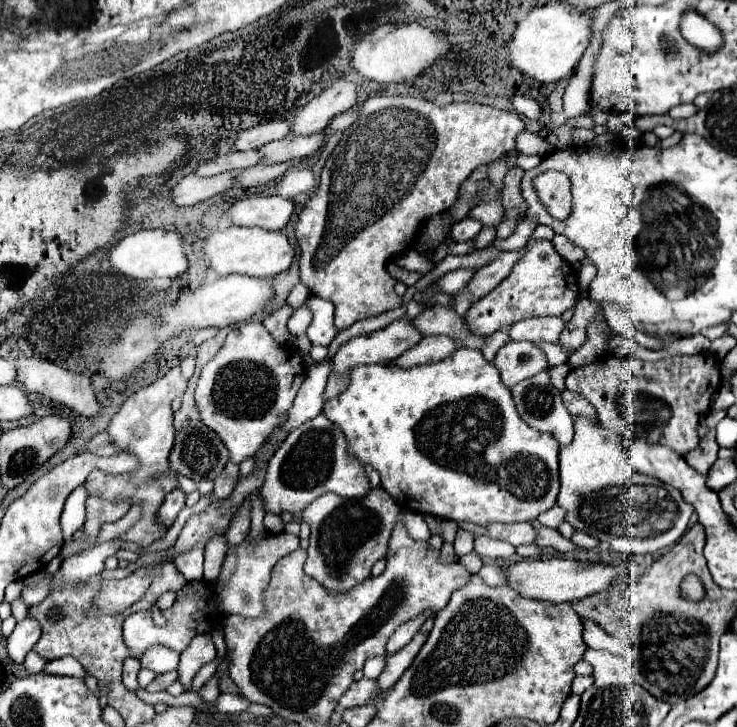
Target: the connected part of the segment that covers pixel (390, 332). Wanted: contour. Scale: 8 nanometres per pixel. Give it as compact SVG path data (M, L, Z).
M401 318L397 322L391 322L383 330L377 330L377 332L371 332L371 334L363 334L363 336L351 338L333 356L333 370L329 374L329 380L327 380L327 388L323 392L323 398L325 400L337 398L349 386L349 370L351 368L355 368L355 366L369 366L369 364L385 364L387 360L391 362L397 356L401 356L405 350L413 348L419 340L421 340L421 332L411 324L411 320L405 320L405 318Z

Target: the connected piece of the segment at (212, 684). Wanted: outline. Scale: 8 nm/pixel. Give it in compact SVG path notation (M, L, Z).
M211 678L199 692L197 692L199 696L201 696L201 700L203 702L207 702L207 704L215 704L217 702L217 696L219 696L219 686L217 686L217 678Z

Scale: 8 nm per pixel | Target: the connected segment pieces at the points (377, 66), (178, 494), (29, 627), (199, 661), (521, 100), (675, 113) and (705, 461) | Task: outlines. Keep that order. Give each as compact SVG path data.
M383 24L363 36L353 48L353 68L361 76L379 84L411 82L433 64L439 64L451 52L453 44L445 38L445 34L431 32L419 24Z
M175 488L175 490L165 498L163 506L159 508L159 520L161 520L165 526L171 526L183 506L185 506L185 494L183 494L183 490Z
M25 618L23 622L17 624L17 628L13 630L13 634L7 638L7 654L13 662L23 664L25 656L31 652L33 644L39 640L41 628L37 624L37 620L33 618Z
M201 634L195 636L189 644L189 648L181 654L181 662L179 662L179 682L183 684L183 690L189 692L191 690L191 682L195 678L195 674L199 672L199 668L211 660L215 660L215 646L209 634Z
M515 96L511 102L519 114L523 114L531 120L539 120L539 104L535 100L525 98L525 96Z
M679 104L679 106L671 108L668 114L671 118L675 118L675 120L685 120L685 118L697 114L697 110L699 110L699 108L697 108L695 104Z
M709 434L707 438L701 440L701 444L699 444L693 452L689 452L689 454L685 456L685 460L687 460L687 464L689 464L691 468L695 468L697 472L707 474L709 468L711 468L711 464L717 460L717 450L719 450L719 446L717 446L717 442L715 442L715 434Z

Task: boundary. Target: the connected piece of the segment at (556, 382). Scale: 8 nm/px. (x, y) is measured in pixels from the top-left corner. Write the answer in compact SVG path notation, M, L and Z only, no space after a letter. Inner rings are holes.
M561 364L561 366L553 366L553 368L549 368L551 382L553 382L553 386L555 386L559 392L565 390L565 376L567 376L569 370L571 370L571 368L569 368L567 364Z

